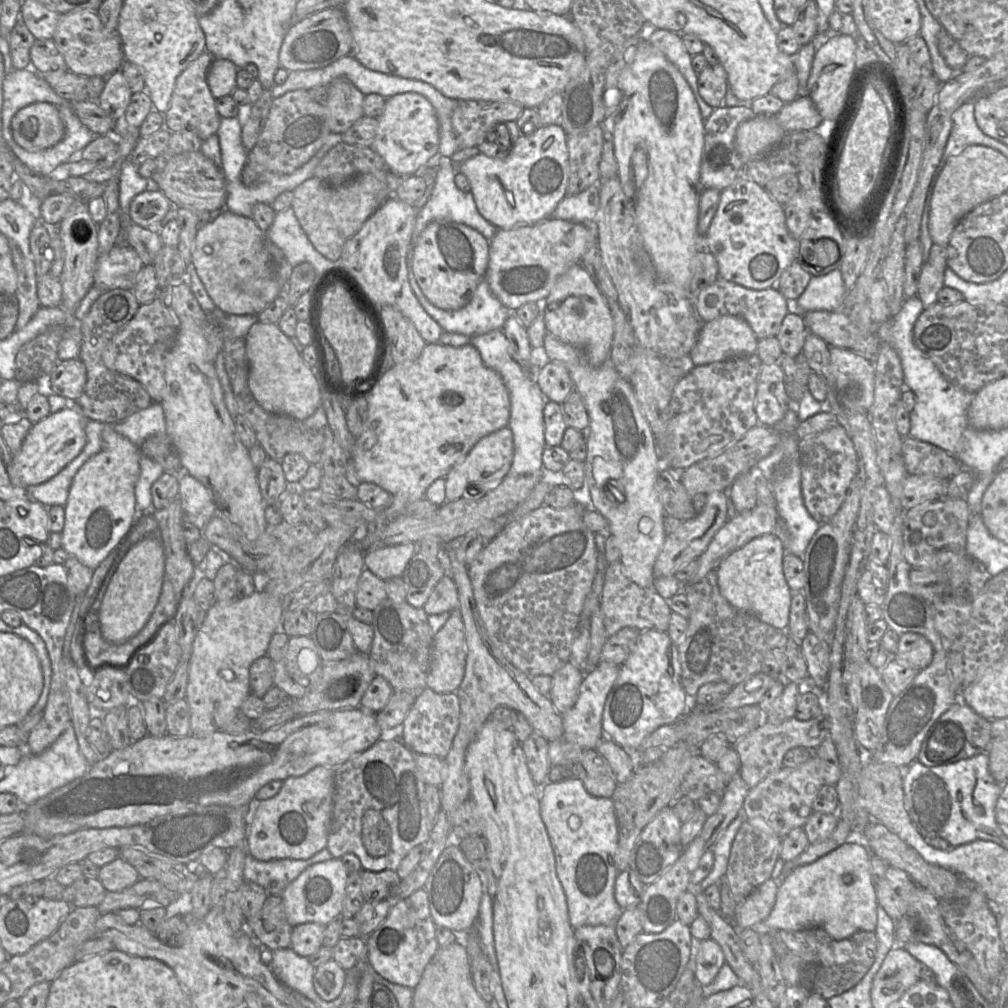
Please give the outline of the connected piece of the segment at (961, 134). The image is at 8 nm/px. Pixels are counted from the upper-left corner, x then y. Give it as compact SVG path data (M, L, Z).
M974 100L963 103L952 115L952 129L940 163L933 175L930 187L935 187L946 161L968 145L979 145L979 141L992 138L978 127L974 116Z

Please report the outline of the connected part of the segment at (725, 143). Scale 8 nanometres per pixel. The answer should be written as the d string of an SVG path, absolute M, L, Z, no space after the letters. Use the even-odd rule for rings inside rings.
M750 107L715 108L704 122L704 147L700 169L700 182L704 189L713 188L722 191L733 184L739 177L745 176L745 164L735 148L735 133L738 126L757 114Z

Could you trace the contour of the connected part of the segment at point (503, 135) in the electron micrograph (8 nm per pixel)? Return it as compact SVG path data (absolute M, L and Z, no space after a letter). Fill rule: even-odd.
M515 121L499 123L496 130L477 147L481 153L488 157L505 159L521 135L522 133Z

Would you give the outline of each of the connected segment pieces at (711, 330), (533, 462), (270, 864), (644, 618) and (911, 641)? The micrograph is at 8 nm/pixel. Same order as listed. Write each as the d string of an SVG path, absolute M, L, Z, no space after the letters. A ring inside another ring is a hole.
M721 316L702 323L697 342L690 352L691 367L749 356L757 349L758 339L740 317Z
M495 329L495 330L492 330L486 334L482 334L482 335L476 335L476 336L466 336L466 335L463 335L463 334L458 334L458 333L451 333L451 332L446 332L446 331L443 331L443 333L441 334L440 336L440 339L439 339L439 342L443 345L449 345L449 346L453 346L453 347L460 347L460 346L463 346L463 345L467 345L467 344L471 344L473 345L480 353L481 355L481 359L483 361L483 363L485 364L486 367L496 371L502 378L507 390L508 390L508 393L509 393L509 398L510 398L510 419L509 419L509 423L508 423L508 426L512 433L513 433L513 443L514 443L514 457L513 457L513 461L512 461L512 465L510 467L510 470L508 472L508 474L506 476L518 476L518 475L525 475L525 474L530 474L530 473L534 473L536 471L540 471L543 469L543 460L542 460L542 455L543 455L543 451L546 447L546 443L545 443L545 437L544 437L544 407L545 407L545 404L547 402L547 399L546 397L543 395L540 387L538 386L537 384L537 373L538 373L538 370L540 369L540 367L542 366L542 363L543 363L543 360L548 360L548 359L543 359L542 357L539 357L538 356L538 352L536 352L535 354L535 357L533 357L533 364L531 364L531 367L529 370L525 370L521 367L521 365L519 365L513 358L512 356L510 355L510 352L509 352L509 341L508 339L506 338L506 336L504 335L502 329Z
M327 848L308 859L283 858L259 861L247 853L243 869L244 881L256 883L269 895L279 897L307 867L330 859L334 858Z
M620 561L607 564L604 573L604 586L600 597L600 609L607 636L612 636L624 627L639 630L658 630L667 632L671 616L669 601L654 588L642 588L623 574Z
M905 632L899 636L897 650L891 658L921 671L931 663L933 653L933 646L926 637L914 632Z

